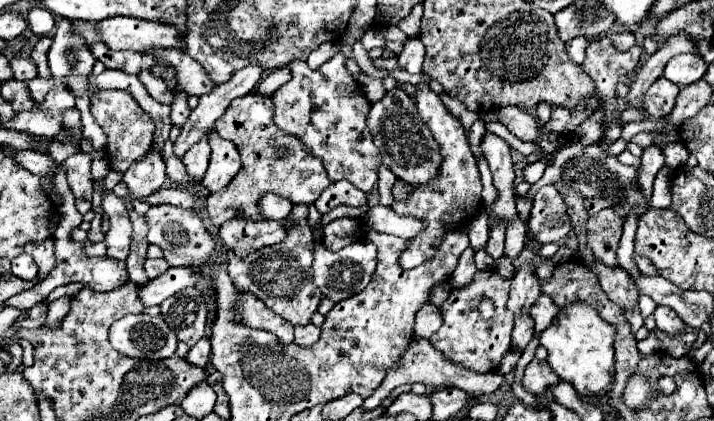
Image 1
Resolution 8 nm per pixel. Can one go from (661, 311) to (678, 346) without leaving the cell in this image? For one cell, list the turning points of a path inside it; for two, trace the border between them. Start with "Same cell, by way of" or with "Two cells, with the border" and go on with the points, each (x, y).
Two cells, with the border (656, 327), (662, 330), (662, 332), (667, 332), (671, 335), (681, 334), (682, 332), (685, 332)

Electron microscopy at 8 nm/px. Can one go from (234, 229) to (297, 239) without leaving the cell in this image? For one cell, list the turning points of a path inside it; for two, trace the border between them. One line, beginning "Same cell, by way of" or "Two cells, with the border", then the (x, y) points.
Two cells, with the border (226, 254), (233, 252), (235, 255), (243, 258), (266, 246), (281, 244), (286, 239), (290, 226), (295, 224), (293, 220), (289, 219)

